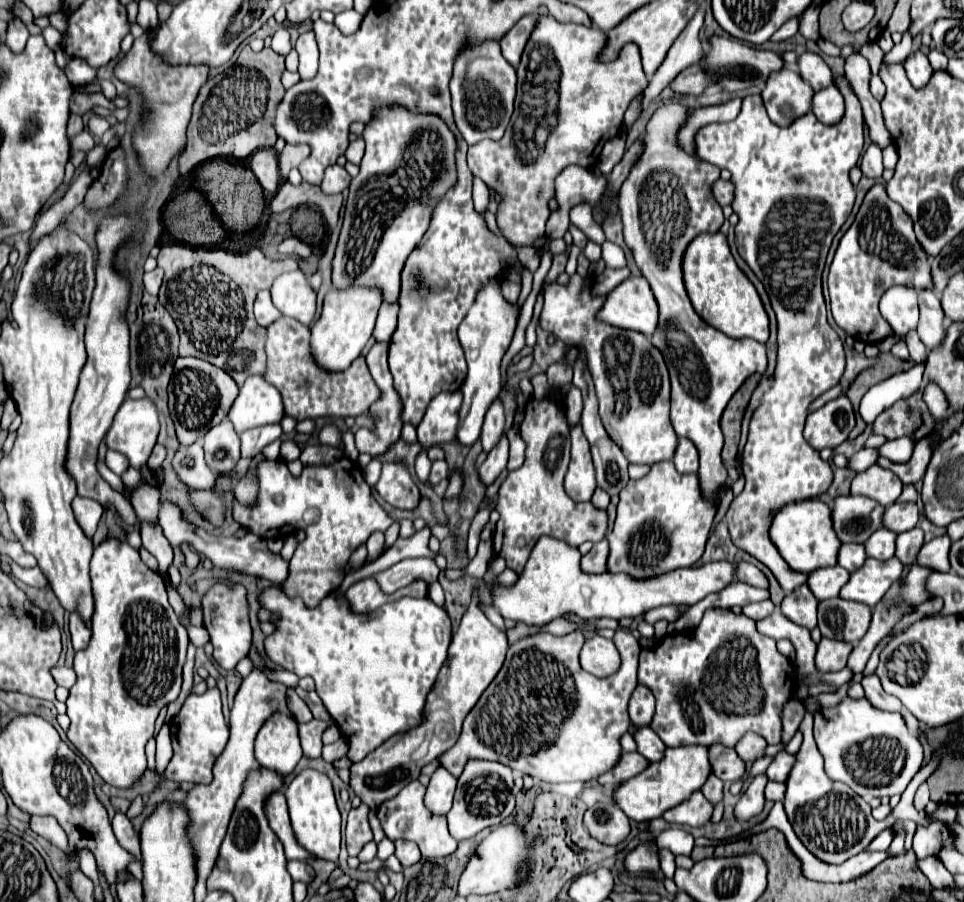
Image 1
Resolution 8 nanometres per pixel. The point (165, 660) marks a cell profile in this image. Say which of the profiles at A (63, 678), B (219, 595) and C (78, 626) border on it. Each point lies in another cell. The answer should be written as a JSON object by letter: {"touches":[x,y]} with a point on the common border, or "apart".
{"A":{"touches":[76,678]},"B":"apart","C":{"touches":[89,640]}}

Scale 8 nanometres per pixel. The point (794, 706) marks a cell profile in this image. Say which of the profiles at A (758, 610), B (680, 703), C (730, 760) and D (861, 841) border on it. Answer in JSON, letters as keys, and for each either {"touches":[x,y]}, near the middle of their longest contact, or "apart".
{"A":"apart","B":{"touches":[780,718]},"C":"apart","D":{"touches":[802,718]}}

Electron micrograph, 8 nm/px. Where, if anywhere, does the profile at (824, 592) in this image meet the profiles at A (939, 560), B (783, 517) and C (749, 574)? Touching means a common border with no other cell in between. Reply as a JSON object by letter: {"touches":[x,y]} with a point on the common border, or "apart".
{"A":"apart","B":{"touches":[822,566]},"C":"apart"}

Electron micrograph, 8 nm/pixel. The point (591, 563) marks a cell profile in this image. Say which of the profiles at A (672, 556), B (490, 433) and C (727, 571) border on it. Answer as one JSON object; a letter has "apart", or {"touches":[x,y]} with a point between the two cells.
{"A":{"touches":[608,553]},"B":"apart","C":{"touches":[586,571]}}

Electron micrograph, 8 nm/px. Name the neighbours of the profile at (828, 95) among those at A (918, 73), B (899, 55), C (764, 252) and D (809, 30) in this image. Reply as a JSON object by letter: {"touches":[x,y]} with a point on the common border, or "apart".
{"A":"apart","B":"apart","C":{"touches":[842,115]},"D":"apart"}

